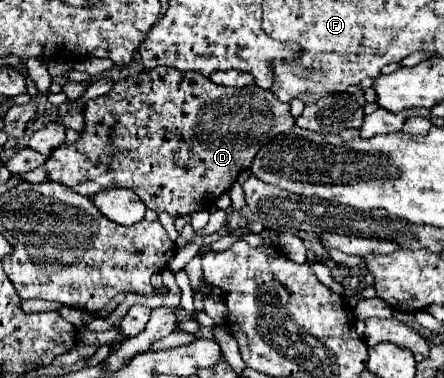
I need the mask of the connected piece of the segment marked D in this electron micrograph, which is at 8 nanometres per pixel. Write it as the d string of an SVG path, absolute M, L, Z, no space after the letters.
M157 67L149 73L141 71L117 81L111 93L87 101L85 131L81 131L79 141L57 147L41 167L21 173L21 181L57 181L85 197L93 197L93 193L99 193L101 189L127 187L157 213L165 211L173 217L191 215L195 211L209 209L231 189L239 173L249 169L261 145L267 145L273 137L287 133L293 125L295 119L289 113L289 103L281 103L269 89L261 89L257 85L241 89L219 87L207 77L201 77L201 73Z

